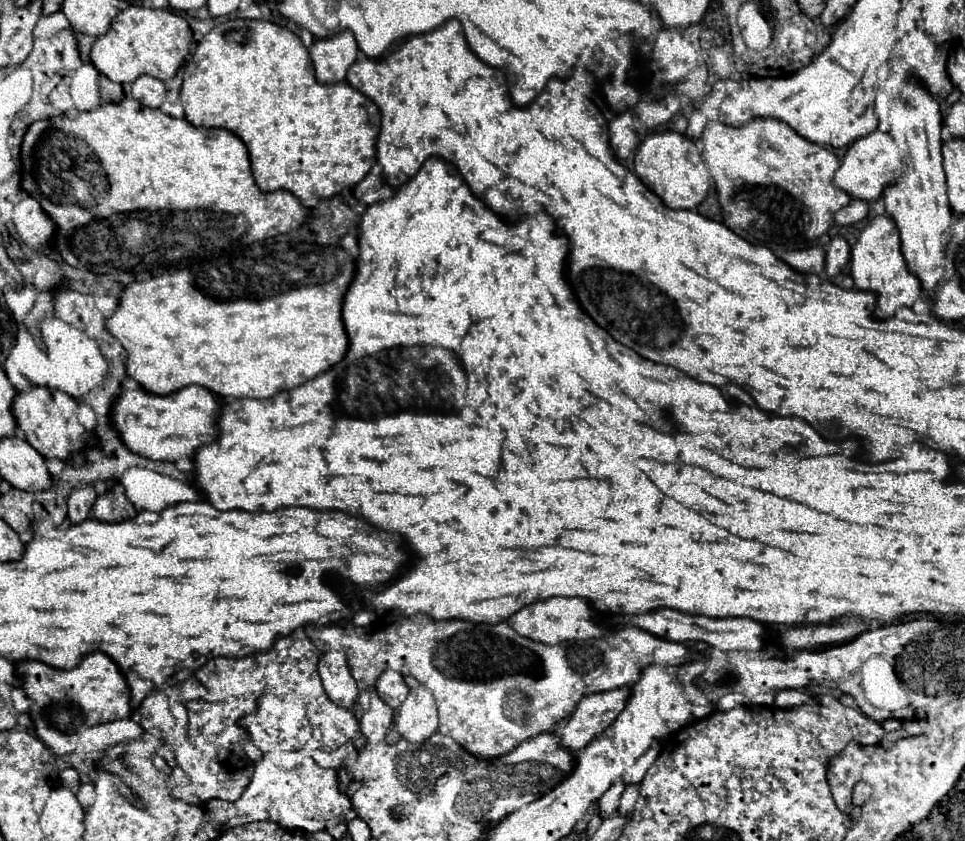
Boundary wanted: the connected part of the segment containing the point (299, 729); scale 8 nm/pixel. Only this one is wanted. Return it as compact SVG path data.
M262 695L256 703L256 709L238 721L238 725L248 731L250 743L258 747L262 753L276 751L276 745L278 753L302 749L304 743L308 741L308 731L304 731L304 723L306 723L306 705L296 695L288 695L282 699L274 695Z

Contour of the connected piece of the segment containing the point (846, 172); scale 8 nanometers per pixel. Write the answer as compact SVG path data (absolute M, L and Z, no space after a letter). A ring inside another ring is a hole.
M872 131L870 135L858 139L850 147L840 169L836 171L834 185L838 189L846 191L848 195L852 195L854 199L874 203L880 195L884 195L884 191L890 185L894 185L898 181L898 177L902 177L902 173L904 173L904 161L902 161L898 147L892 141L892 137L888 133L882 133L882 131Z

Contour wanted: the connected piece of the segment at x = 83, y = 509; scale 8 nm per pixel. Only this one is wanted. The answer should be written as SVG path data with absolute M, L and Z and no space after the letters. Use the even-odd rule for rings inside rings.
M86 485L86 487L78 487L78 489L72 489L70 495L68 495L68 503L66 503L66 513L68 517L78 523L78 521L84 521L90 513L90 505L94 503L96 499L96 489L92 485Z

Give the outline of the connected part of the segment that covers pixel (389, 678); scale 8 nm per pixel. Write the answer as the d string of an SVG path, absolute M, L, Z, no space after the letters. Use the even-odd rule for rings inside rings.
M384 669L378 679L374 681L374 691L376 695L392 709L398 709L402 705L402 701L406 699L408 687L402 679L402 675L398 671L392 669Z

